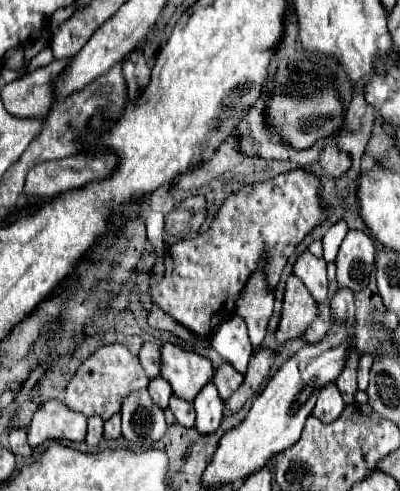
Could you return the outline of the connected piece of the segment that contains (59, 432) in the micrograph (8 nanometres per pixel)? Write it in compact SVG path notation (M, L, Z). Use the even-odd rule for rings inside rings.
M58 399L44 401L32 417L28 427L28 443L32 447L56 439L56 441L78 441L82 443L86 437L88 419L70 407L66 407Z

